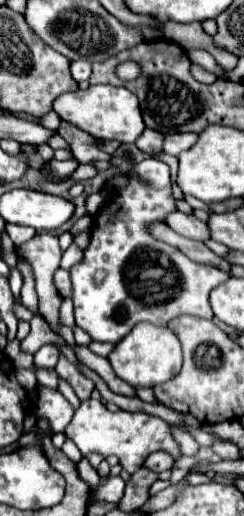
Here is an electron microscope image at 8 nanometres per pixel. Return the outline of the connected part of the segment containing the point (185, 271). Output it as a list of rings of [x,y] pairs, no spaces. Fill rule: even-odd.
[[[146,158],[132,168],[134,176],[130,184],[116,192],[108,206],[104,206],[92,224],[92,242],[84,250],[84,258],[70,268],[72,280],[72,300],[76,324],[86,330],[92,340],[98,342],[120,342],[138,322],[146,320],[156,326],[166,326],[172,318],[180,314],[192,314],[200,318],[212,320],[212,308],[208,304],[208,294],[212,288],[228,280],[228,274],[216,266],[204,266],[200,262],[190,260],[186,254],[178,252],[174,246],[168,246],[146,230],[146,226],[154,220],[164,220],[168,212],[176,210],[172,190],[170,190],[170,166]]]

